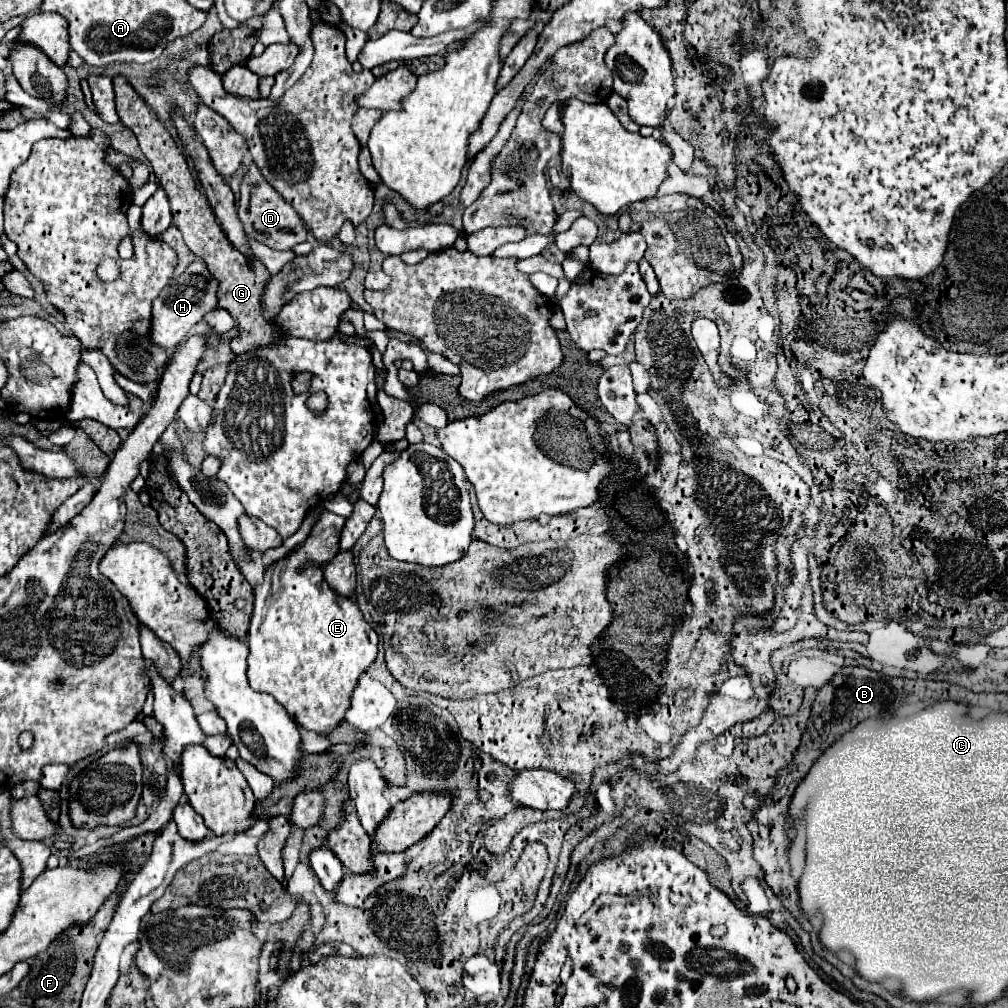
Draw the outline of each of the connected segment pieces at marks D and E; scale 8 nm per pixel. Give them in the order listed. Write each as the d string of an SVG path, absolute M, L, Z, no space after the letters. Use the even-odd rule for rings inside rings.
M250 164L242 176L240 182L240 204L238 204L238 218L244 224L244 232L254 238L256 242L272 248L272 250L292 250L296 244L308 240L308 232L306 228L302 228L302 220L300 216L296 216L294 208L290 208L290 204L286 204L282 200L282 196L278 196L278 192L274 192L274 188L270 188L270 184L262 178L260 170Z
M322 512L304 546L292 552L288 558L274 562L266 570L264 582L254 590L256 600L248 630L248 680L252 690L274 696L298 722L298 726L320 736L328 736L328 732L342 724L344 714L350 708L350 696L358 684L360 674L368 670L368 666L376 660L378 654L378 634L362 618L362 612L358 610L356 602L352 598L342 598L334 590L330 590L320 570L322 562L328 562L338 554L338 538L344 522L346 518L342 516ZM304 558L312 558L314 564L308 570L298 572L298 566L300 562L304 562Z

